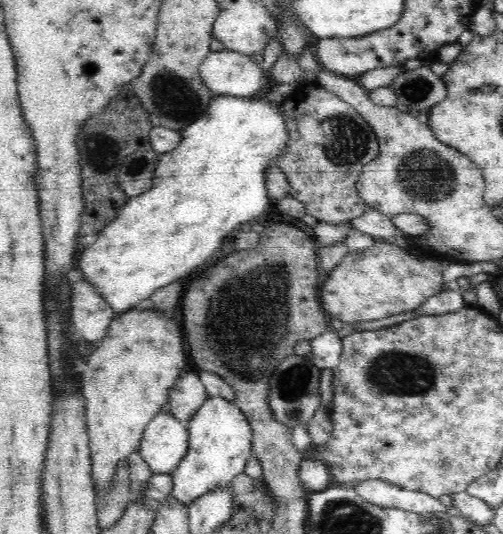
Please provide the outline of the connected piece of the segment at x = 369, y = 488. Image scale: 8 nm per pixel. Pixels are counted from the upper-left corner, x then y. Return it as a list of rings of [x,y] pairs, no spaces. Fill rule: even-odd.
[[[365,480],[353,490],[370,503],[389,508],[400,508],[407,512],[431,512],[442,515],[447,509],[443,502],[423,492],[411,491],[387,482],[386,480]]]

